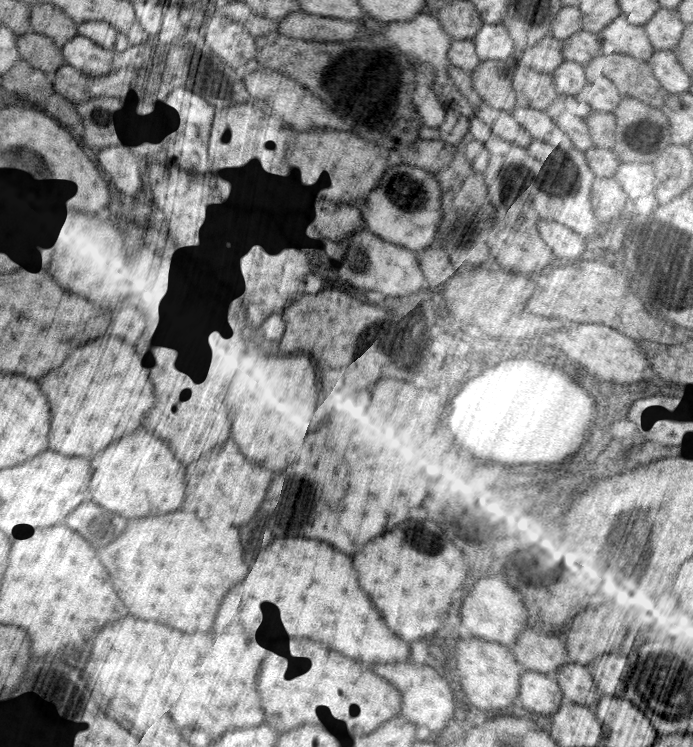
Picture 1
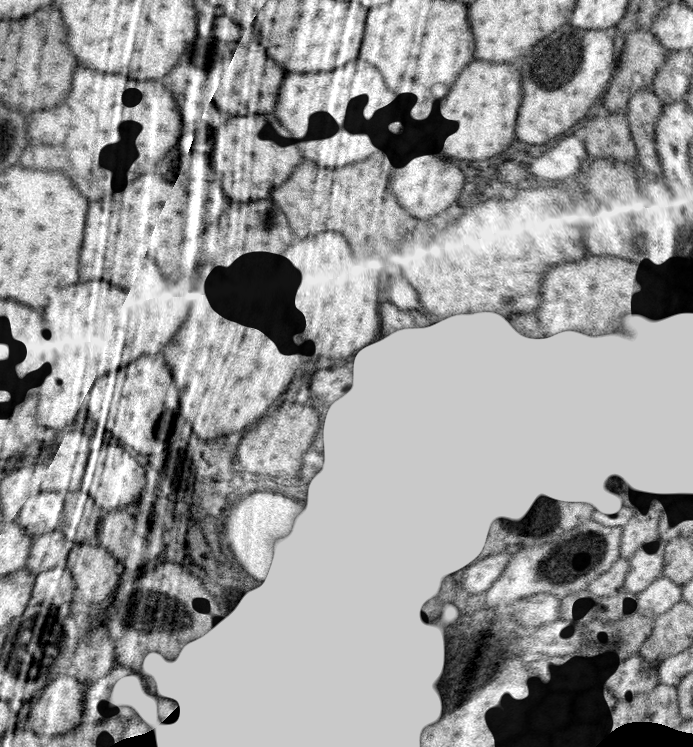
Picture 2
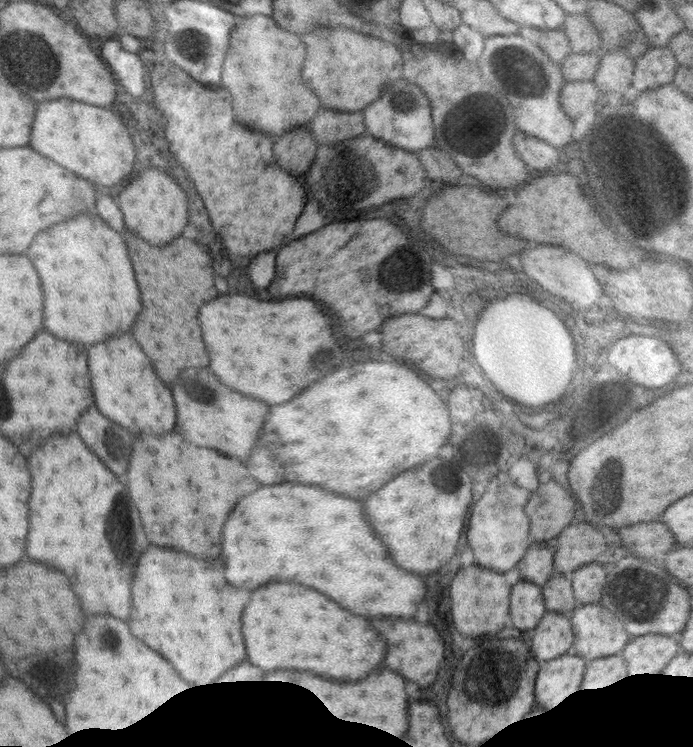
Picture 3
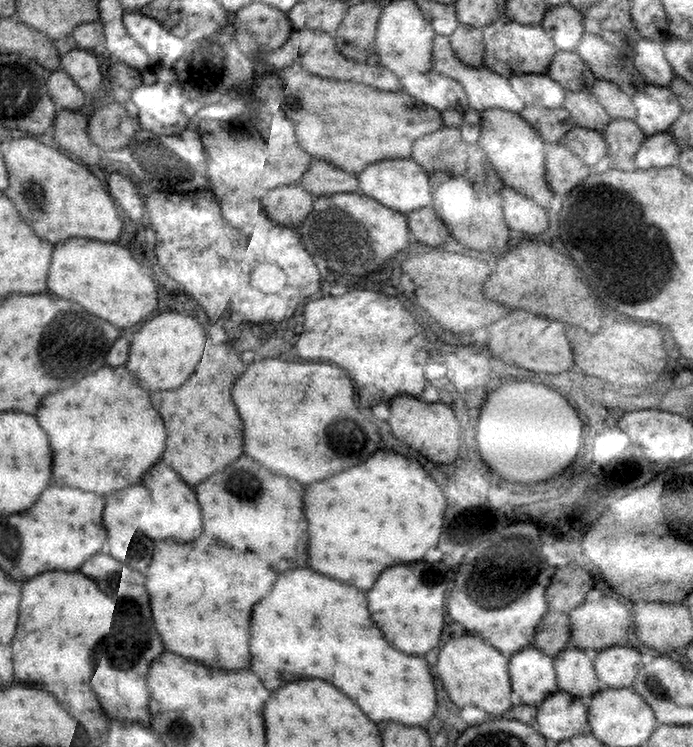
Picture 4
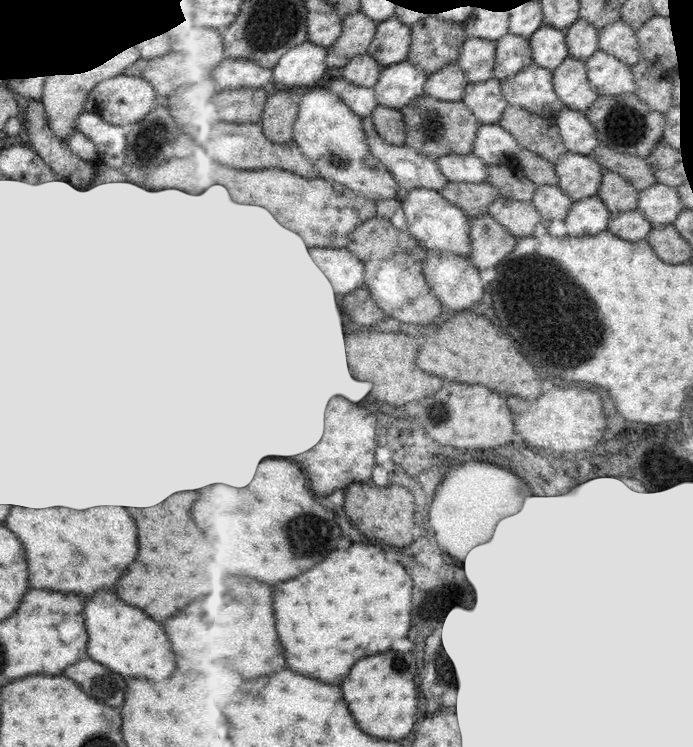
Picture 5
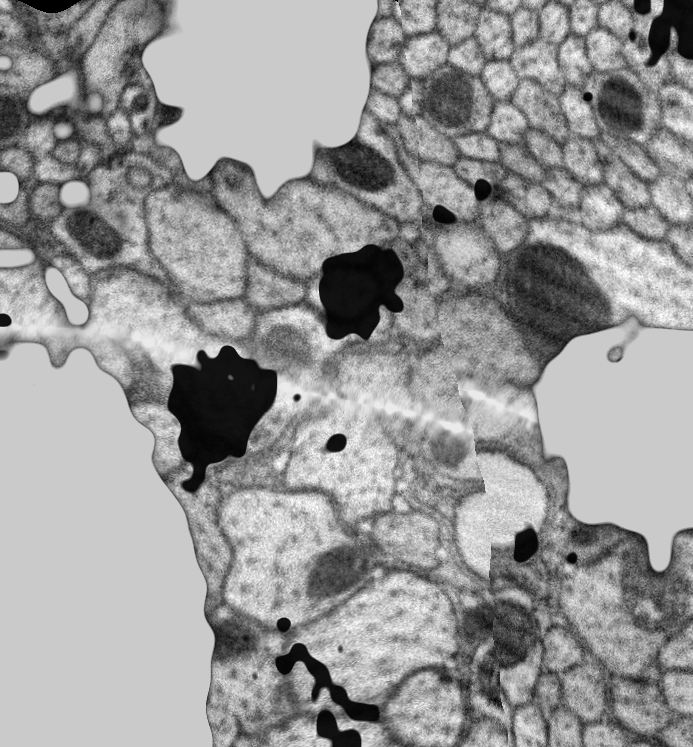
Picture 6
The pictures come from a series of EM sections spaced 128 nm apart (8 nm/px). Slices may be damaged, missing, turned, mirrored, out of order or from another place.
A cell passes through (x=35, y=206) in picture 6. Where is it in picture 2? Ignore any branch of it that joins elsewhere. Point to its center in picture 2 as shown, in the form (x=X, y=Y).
(x=612, y=182)

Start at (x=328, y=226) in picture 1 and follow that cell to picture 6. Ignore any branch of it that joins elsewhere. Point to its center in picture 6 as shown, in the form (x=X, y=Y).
(x=265, y=292)

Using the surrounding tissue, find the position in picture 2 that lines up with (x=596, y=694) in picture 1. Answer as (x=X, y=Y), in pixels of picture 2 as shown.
(x=37, y=568)

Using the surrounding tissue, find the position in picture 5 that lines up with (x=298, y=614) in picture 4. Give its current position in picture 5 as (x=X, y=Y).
(x=268, y=708)

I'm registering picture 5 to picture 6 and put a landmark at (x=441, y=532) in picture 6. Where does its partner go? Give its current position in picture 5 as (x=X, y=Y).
(x=418, y=505)

